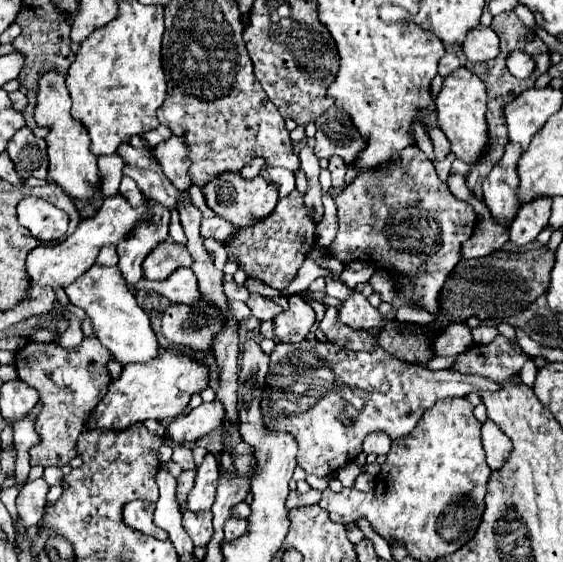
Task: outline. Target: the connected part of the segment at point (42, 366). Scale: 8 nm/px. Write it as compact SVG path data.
M84 337L76 349L64 349L58 343L28 341L16 351L16 371L22 381L40 393L42 411L36 419L40 443L30 449L30 465L62 467L78 455L76 441L88 423L90 413L106 395L110 385L108 363L116 361L112 353L100 345L96 337Z

